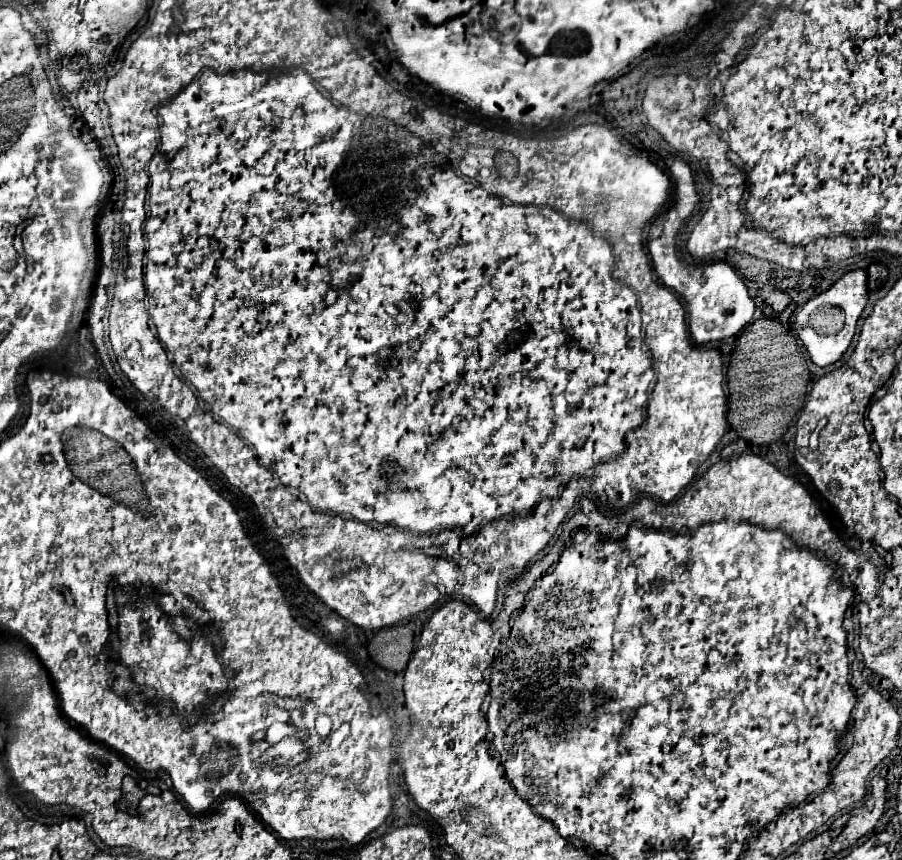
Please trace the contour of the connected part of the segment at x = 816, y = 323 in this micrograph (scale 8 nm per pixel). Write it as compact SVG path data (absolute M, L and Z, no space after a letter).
M856 269L846 273L840 281L836 281L828 291L810 299L796 315L796 331L808 349L812 361L818 367L826 367L836 363L844 351L850 347L852 337L856 333L856 323L868 303L868 275L864 269Z

